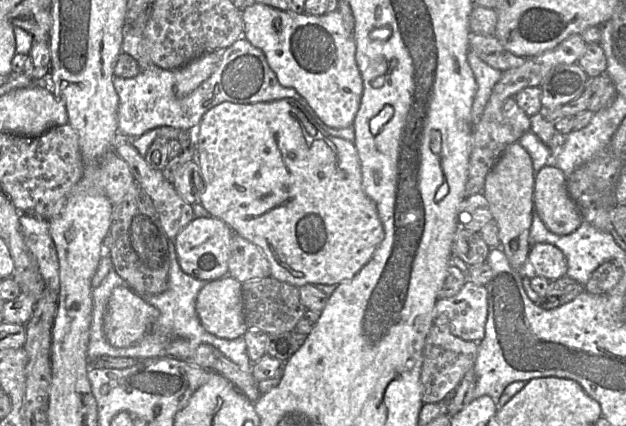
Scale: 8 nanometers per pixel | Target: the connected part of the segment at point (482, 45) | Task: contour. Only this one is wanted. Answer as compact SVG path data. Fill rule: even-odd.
M472 32L469 42L470 47L474 48L480 59L501 72L521 66L526 59L506 50L494 35Z

